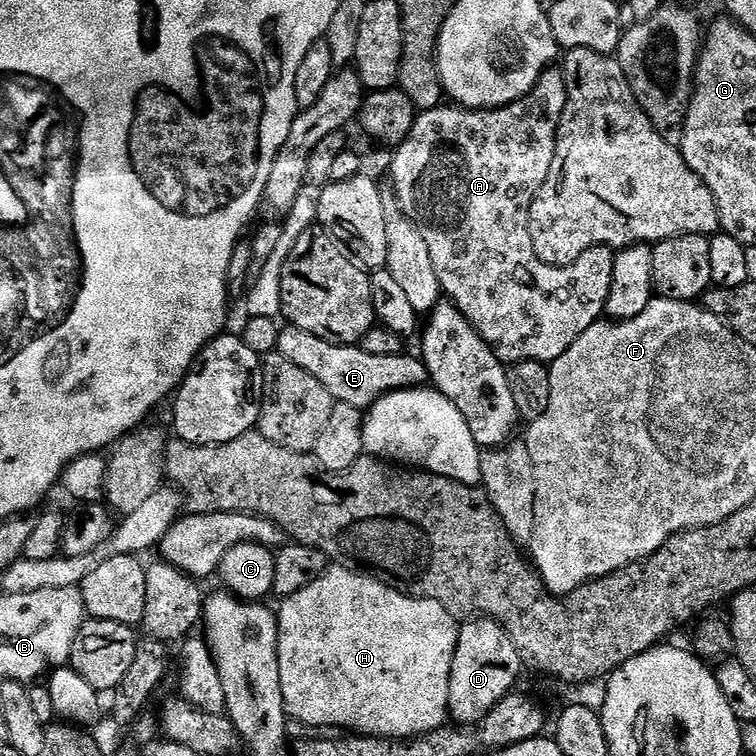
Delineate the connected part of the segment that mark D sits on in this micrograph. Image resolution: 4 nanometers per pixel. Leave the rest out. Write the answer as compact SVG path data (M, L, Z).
M473 618L459 625L450 670L448 715L457 725L475 726L503 696L517 687L522 661L514 642L496 620Z

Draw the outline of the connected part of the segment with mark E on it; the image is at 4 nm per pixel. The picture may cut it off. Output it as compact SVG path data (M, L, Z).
M295 326L280 328L279 352L294 366L302 366L306 374L314 374L326 390L330 390L333 401L349 404L361 410L367 410L387 392L400 392L404 388L418 388L429 383L428 368L419 355L382 356L366 354L366 350L350 344L335 344L333 340L323 340L310 330Z

